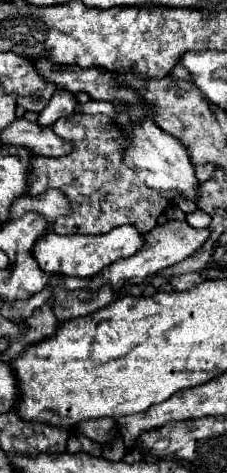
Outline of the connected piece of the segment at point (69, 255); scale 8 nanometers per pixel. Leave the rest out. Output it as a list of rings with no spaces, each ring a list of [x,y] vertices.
[[[116,227],[108,235],[58,235],[50,231],[38,239],[34,245],[34,255],[44,271],[62,273],[68,277],[92,277],[116,259],[124,259],[134,255],[134,251],[140,251],[140,243],[144,243],[144,235],[136,231],[136,227]]]

